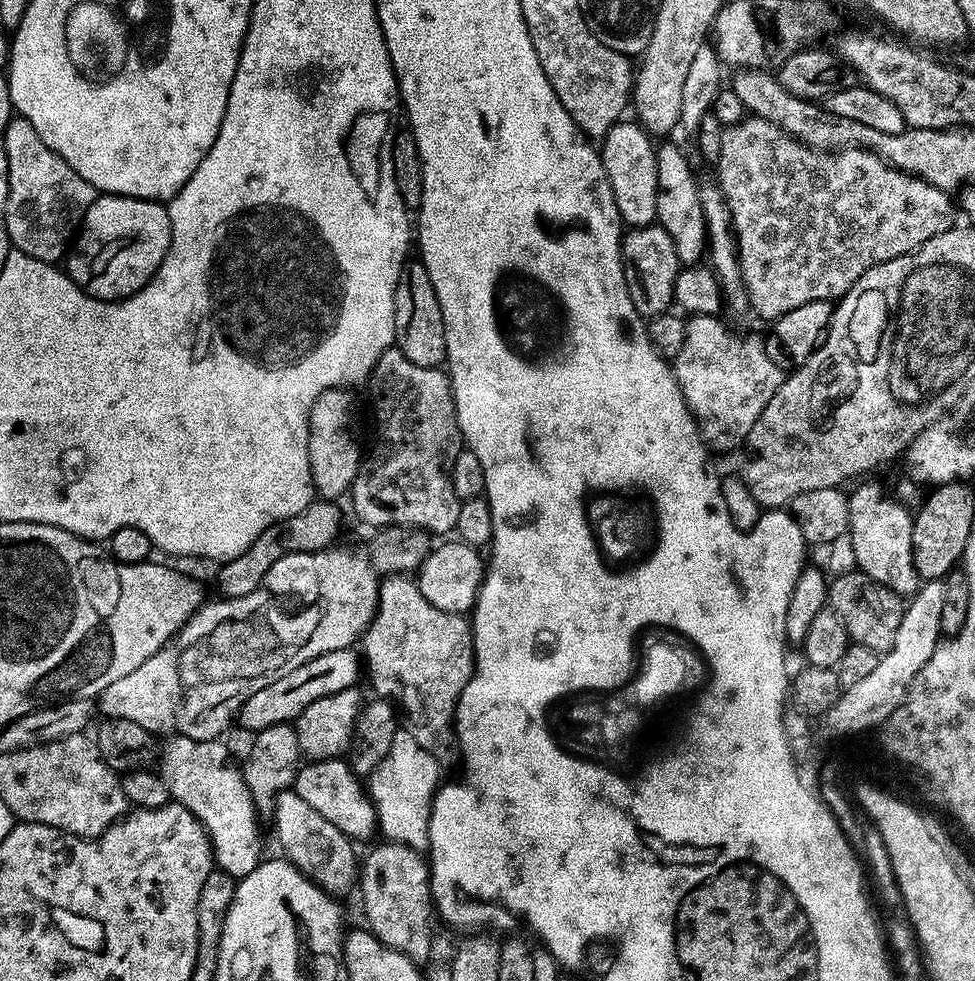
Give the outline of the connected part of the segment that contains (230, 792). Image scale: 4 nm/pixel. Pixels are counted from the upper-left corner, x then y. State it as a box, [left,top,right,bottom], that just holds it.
[166,735,262,877]

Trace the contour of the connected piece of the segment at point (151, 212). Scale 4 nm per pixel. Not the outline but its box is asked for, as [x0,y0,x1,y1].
[66,194,172,302]

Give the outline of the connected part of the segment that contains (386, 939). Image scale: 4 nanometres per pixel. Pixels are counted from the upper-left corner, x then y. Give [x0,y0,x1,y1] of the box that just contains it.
[358,842,434,962]

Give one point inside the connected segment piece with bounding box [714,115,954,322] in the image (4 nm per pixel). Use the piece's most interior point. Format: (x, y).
(807, 224)

